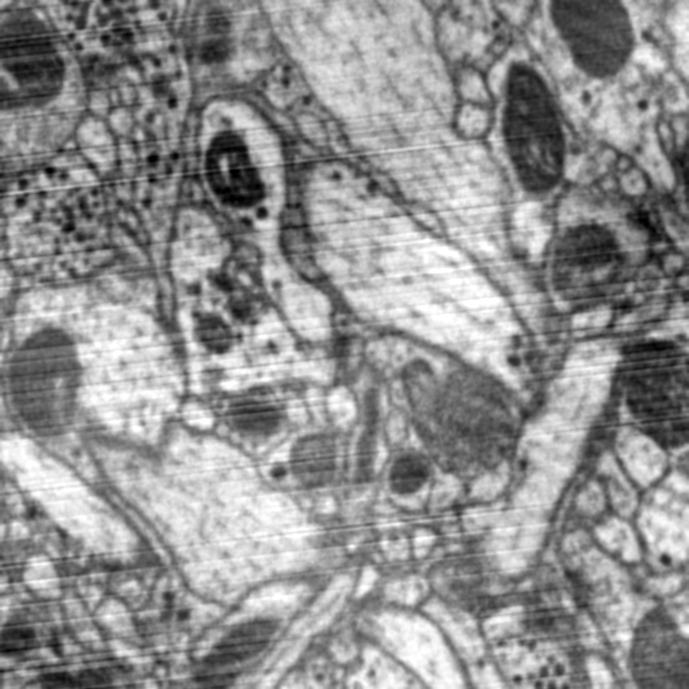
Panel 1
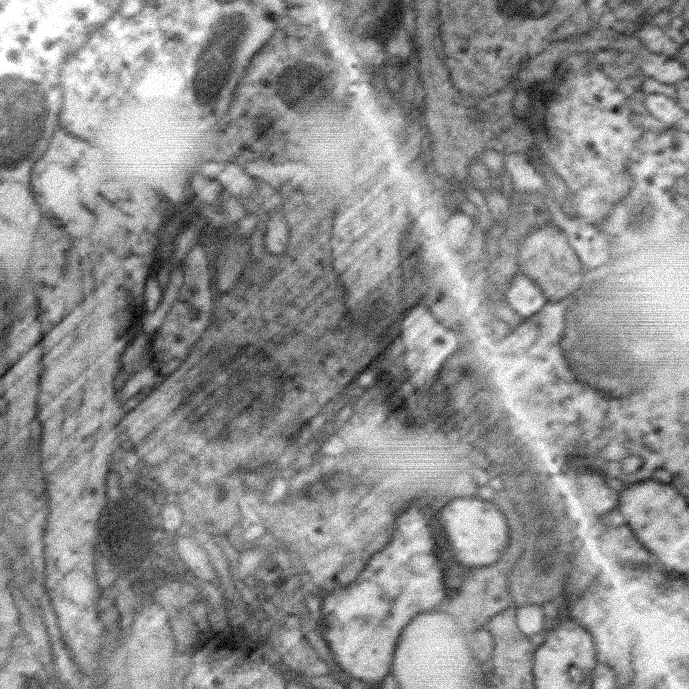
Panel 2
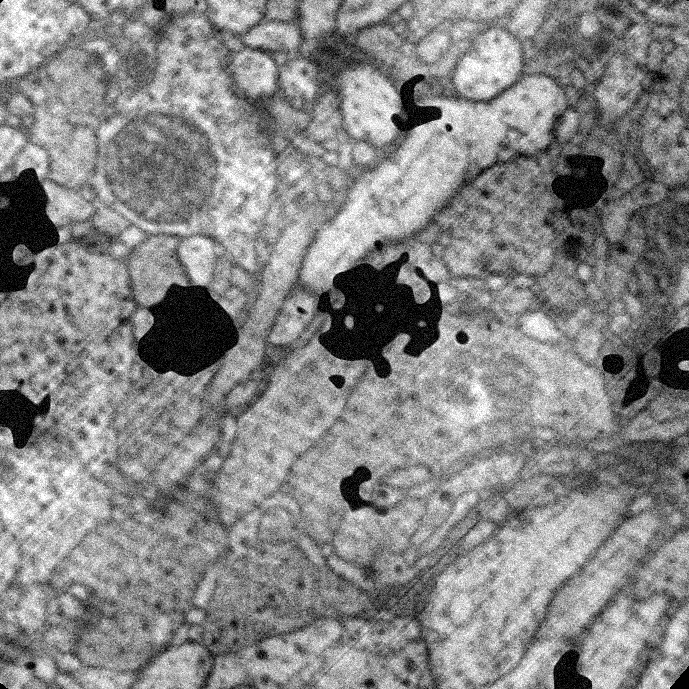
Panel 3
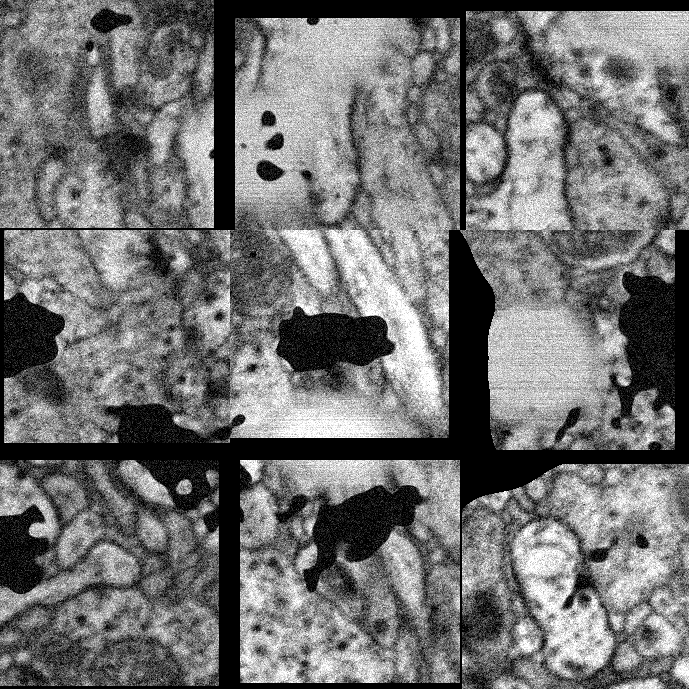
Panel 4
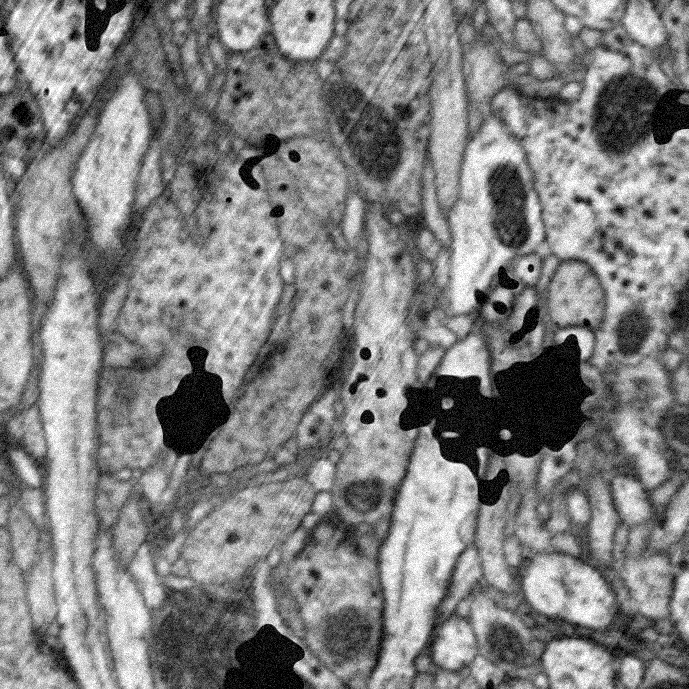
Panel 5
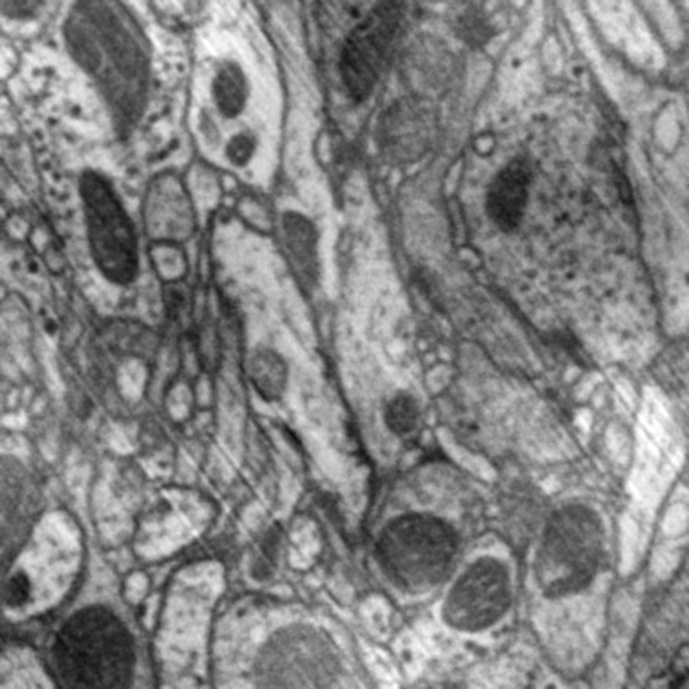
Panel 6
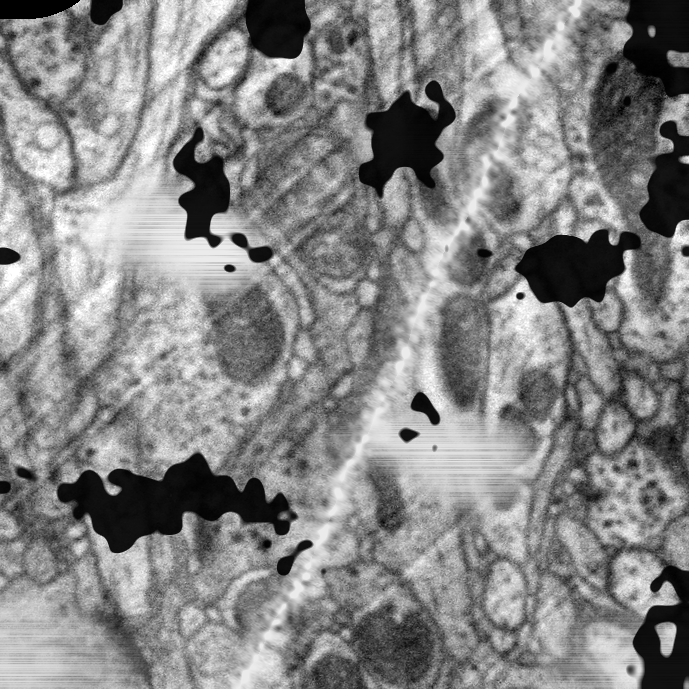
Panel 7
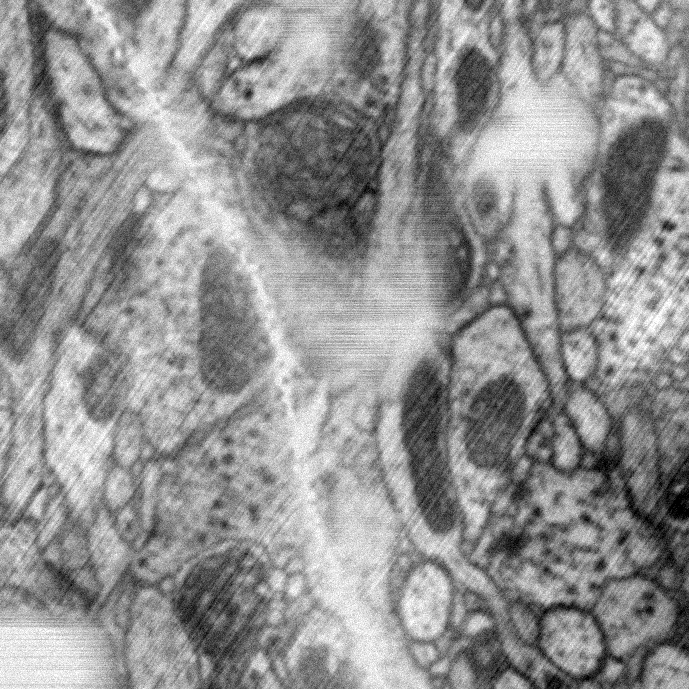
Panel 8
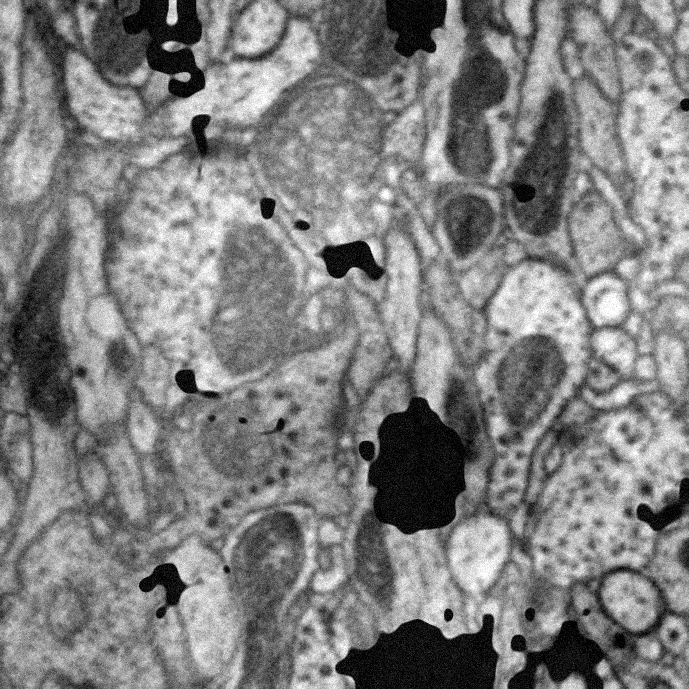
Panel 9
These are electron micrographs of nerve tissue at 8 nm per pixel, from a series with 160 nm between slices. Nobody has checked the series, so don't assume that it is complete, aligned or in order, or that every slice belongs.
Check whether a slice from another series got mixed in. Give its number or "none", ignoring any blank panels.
1

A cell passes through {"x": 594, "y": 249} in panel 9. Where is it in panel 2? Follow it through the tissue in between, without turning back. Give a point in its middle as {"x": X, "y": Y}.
{"x": 545, "y": 256}

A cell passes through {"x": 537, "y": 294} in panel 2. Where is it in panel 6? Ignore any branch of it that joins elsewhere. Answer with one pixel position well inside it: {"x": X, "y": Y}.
{"x": 168, "y": 259}

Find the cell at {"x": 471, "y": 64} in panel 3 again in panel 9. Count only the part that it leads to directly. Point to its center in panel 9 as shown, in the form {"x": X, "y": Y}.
{"x": 479, "y": 549}

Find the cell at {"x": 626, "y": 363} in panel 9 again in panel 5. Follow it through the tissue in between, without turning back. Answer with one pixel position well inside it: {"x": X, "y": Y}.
{"x": 634, "y": 507}

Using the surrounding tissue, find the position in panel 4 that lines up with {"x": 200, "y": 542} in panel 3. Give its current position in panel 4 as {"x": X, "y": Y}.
{"x": 24, "y": 380}

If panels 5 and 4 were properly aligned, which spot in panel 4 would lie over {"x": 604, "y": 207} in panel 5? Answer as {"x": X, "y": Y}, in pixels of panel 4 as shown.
{"x": 250, "y": 616}

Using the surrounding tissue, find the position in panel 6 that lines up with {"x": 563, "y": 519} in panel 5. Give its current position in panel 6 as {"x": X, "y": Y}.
{"x": 195, "y": 442}

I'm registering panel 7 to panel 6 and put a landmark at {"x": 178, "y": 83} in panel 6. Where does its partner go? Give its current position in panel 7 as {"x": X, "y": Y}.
{"x": 564, "y": 144}

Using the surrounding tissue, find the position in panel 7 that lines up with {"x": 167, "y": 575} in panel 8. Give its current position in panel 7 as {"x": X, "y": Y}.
{"x": 221, "y": 594}

